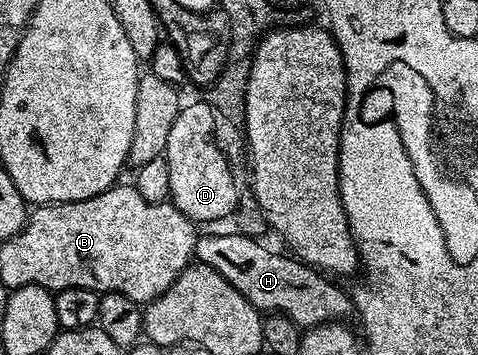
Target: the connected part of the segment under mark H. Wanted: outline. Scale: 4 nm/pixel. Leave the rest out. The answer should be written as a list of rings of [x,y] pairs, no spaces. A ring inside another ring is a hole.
[[[236,230],[217,232],[214,236],[201,234],[193,254],[196,263],[211,266],[211,270],[223,274],[223,278],[227,278],[227,282],[231,282],[231,286],[235,286],[235,290],[239,290],[258,312],[285,316],[302,330],[314,328],[316,324],[341,322],[349,318],[345,316],[354,315],[350,293],[332,284],[337,282],[328,275],[310,268],[292,255],[276,256],[261,244],[260,239],[241,236]]]

